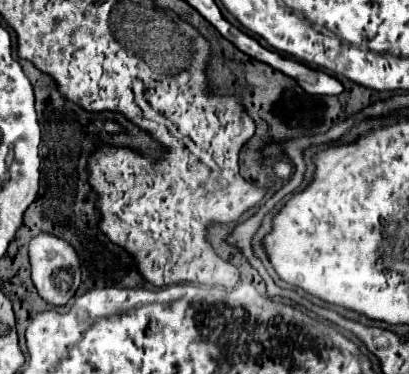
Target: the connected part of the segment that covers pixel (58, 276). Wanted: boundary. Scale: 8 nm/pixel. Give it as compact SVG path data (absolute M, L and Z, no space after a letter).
M41 233L33 237L29 243L29 259L31 259L31 279L41 299L55 307L67 305L81 283L81 269L75 249L71 249L71 245L67 245L67 241L63 239L57 239L49 233Z

